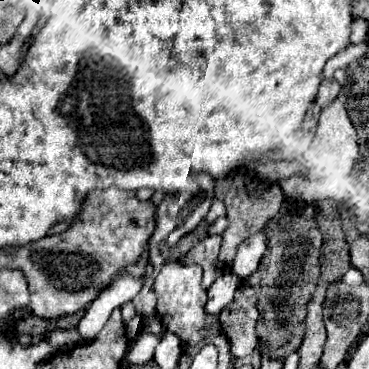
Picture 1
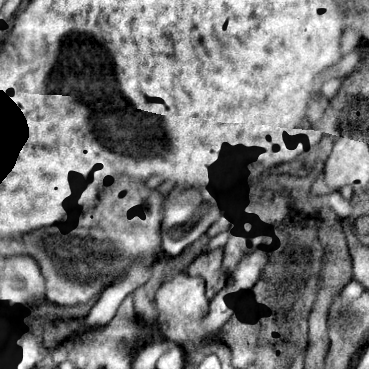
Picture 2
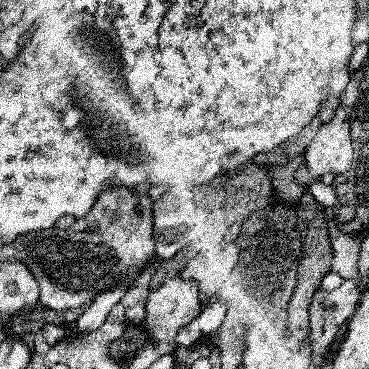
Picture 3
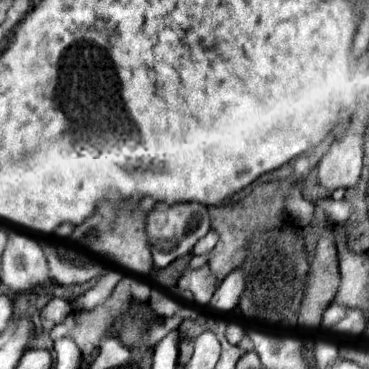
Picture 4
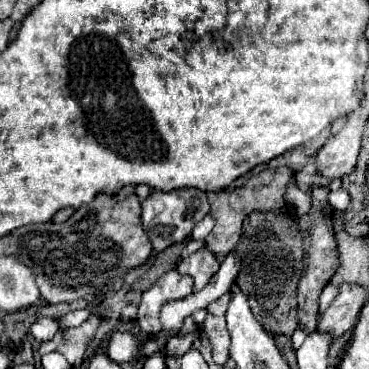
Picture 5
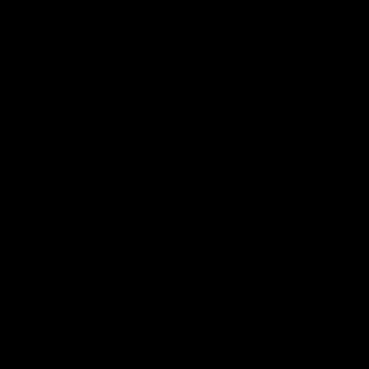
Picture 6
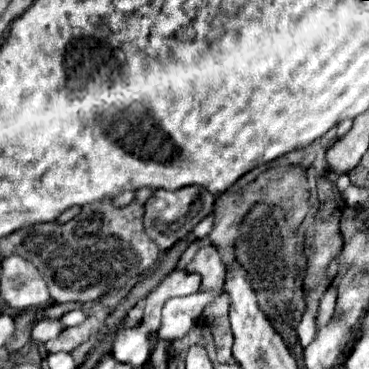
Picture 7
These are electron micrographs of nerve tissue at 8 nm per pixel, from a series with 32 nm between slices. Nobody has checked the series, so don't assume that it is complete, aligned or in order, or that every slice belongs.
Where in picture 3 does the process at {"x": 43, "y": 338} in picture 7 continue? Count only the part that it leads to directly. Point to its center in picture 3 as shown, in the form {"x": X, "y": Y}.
{"x": 54, "y": 334}

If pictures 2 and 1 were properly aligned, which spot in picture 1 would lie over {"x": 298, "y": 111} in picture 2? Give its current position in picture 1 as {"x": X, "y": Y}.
{"x": 311, "y": 97}

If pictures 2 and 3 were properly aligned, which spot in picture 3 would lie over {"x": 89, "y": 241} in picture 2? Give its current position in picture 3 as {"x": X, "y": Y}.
{"x": 81, "y": 245}

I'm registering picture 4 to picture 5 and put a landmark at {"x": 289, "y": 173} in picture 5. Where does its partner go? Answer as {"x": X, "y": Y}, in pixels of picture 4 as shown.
{"x": 293, "y": 183}

